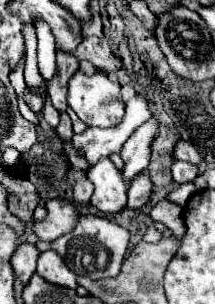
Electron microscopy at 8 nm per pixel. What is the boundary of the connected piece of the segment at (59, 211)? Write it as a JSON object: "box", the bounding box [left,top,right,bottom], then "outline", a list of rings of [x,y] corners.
{"box":[32,199,78,241],"outline":[[[50,199],[46,201],[48,205],[48,215],[42,221],[32,223],[32,233],[40,241],[54,241],[60,235],[68,233],[70,227],[74,227],[74,221],[78,219],[78,211],[72,201],[62,201],[62,199]]]}

